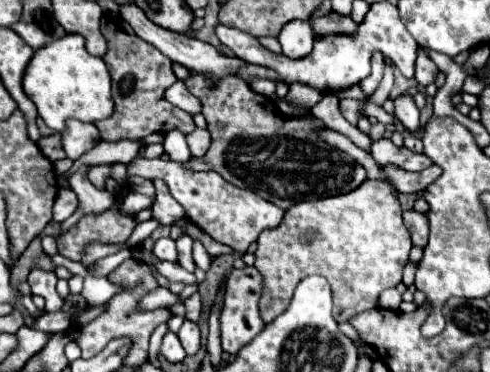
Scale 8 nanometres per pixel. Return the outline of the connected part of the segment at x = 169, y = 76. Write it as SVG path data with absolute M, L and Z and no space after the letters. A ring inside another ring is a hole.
M105 17L101 19L101 33L107 41L107 53L103 55L103 61L111 73L115 113L105 121L95 121L95 127L99 129L99 139L143 139L151 133L169 133L171 129L179 129L183 135L191 133L195 129L193 117L169 105L163 97L165 89L177 81L177 77L171 71L171 59L165 57L157 47L143 41L141 37L125 33L121 27L117 27L115 21L109 21Z

